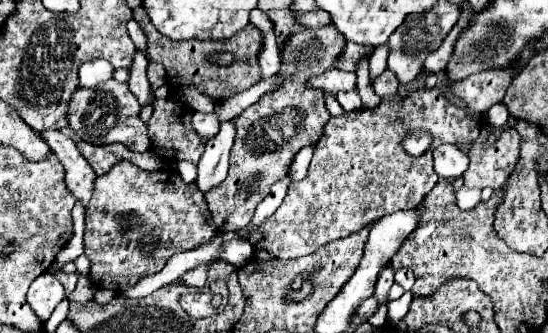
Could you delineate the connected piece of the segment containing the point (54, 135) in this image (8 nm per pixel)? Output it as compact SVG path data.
M44 131L44 133L40 133L40 137L44 137L44 141L50 145L50 149L56 149L54 153L66 169L66 187L72 193L72 197L76 201L80 201L86 209L90 203L90 197L92 197L92 183L96 179L92 167L82 157L76 143L72 139L68 139L64 133Z

